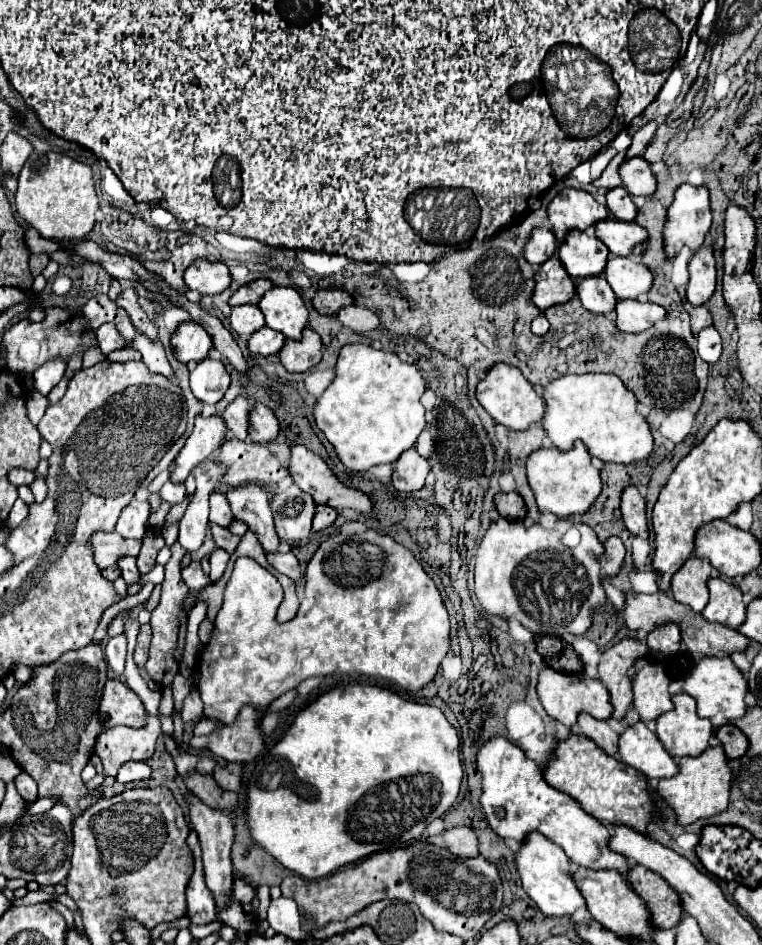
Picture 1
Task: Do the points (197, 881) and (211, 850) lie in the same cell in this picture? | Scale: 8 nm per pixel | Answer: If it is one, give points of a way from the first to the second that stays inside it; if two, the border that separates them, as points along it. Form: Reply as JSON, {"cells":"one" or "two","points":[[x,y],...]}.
{"cells":"two","points":[[193,829],[196,830],[200,841],[205,883],[207,889],[210,890],[211,895],[214,897],[217,914]]}

